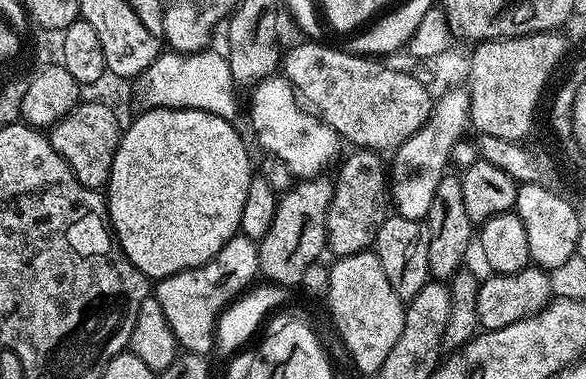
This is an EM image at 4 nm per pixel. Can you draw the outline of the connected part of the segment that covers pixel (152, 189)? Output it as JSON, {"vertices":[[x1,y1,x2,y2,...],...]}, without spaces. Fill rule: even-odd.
{"vertices":[[147,109,133,122,128,122,122,132,121,142,115,151,115,163,111,167,109,184,107,186,107,204,109,207,109,223,116,236,117,244,135,263,139,272,150,279,170,277,184,269,194,269,207,263,221,250,232,237,238,236,243,215,243,203,247,199,247,187,251,187,251,179,255,176,255,165,249,162,249,149,243,138,237,134,236,124,232,120,225,120,219,115,211,114,207,110,195,109]]}

